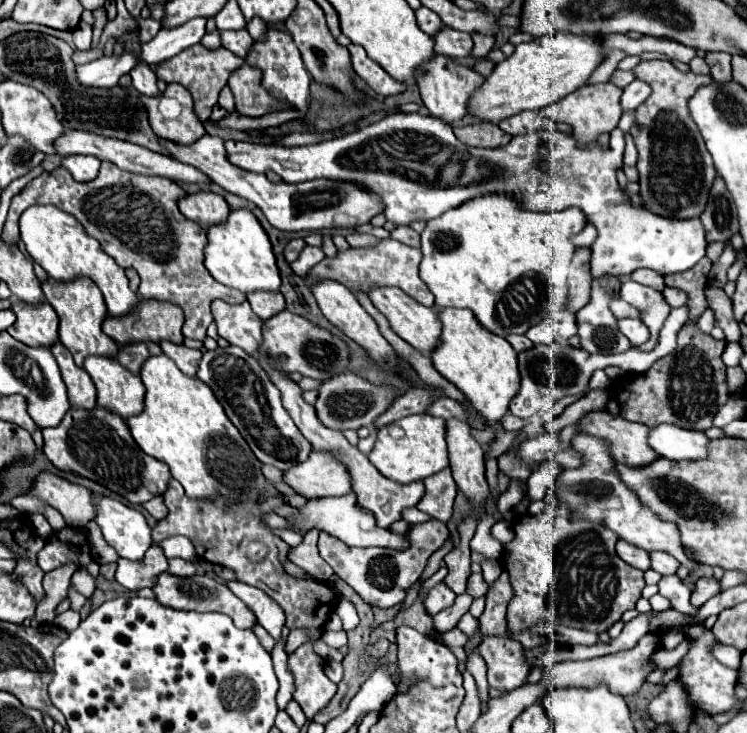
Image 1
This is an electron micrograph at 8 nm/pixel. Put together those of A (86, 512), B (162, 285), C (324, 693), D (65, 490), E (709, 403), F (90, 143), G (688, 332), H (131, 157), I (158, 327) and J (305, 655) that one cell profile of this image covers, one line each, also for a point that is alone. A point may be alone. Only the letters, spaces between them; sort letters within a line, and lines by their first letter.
A D
B
C J
E G
F H
I

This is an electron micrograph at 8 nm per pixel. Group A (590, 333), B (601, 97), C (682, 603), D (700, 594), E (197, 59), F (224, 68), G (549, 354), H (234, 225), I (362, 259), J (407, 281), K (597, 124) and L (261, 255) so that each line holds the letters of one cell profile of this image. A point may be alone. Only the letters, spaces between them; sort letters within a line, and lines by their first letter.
A
B K
C
D
E F
G
H L
I J

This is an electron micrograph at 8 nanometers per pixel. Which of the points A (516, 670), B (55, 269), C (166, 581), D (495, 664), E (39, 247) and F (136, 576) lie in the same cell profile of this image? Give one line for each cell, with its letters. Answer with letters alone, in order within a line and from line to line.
A D
B E
C
F

